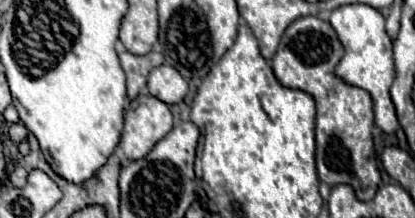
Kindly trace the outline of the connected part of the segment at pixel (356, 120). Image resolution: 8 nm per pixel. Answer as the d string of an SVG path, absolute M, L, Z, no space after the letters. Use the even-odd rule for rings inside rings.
M303 16L297 18L281 36L271 66L283 86L299 88L315 98L317 176L329 186L353 186L359 200L373 200L381 184L373 146L373 100L367 90L351 86L335 76L335 66L341 56L343 46L333 26L321 18Z

